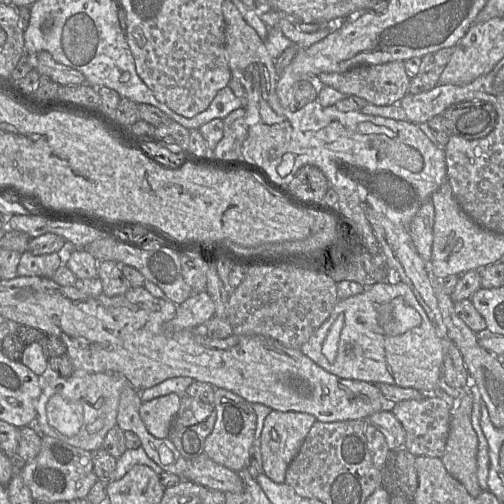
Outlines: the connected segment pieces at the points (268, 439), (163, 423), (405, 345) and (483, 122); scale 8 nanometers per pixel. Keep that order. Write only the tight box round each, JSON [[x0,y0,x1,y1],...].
[[260,410,316,483],[139,393,181,439],[300,277,443,394],[441,100,498,140]]

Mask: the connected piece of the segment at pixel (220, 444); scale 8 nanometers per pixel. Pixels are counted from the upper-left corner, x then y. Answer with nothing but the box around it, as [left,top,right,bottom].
[204,388,256,473]

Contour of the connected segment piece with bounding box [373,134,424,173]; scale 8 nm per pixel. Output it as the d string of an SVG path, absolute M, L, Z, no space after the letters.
M376 134L373 140L373 148L378 153L392 159L397 165L413 172L420 172L424 167L424 160L421 153L401 142L397 136L391 138L385 134Z

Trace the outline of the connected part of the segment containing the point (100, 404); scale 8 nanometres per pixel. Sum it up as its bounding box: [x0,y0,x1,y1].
[28,370,128,452]

